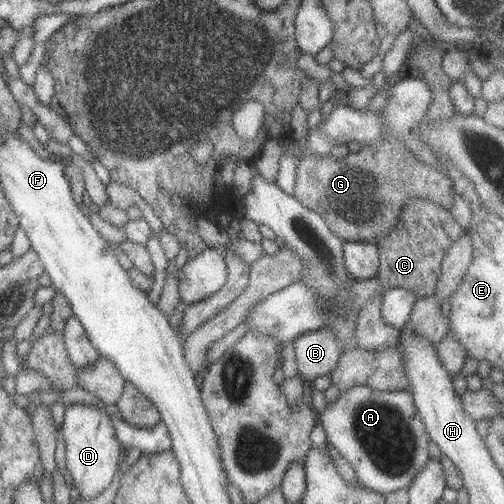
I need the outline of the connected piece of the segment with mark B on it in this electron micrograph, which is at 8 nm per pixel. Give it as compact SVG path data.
M325 327L302 334L293 340L294 374L304 380L329 374L341 353L339 341Z

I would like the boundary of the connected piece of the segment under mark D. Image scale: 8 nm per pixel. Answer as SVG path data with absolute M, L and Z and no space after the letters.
M73 403L64 408L59 431L63 435L63 441L65 441L65 470L69 474L67 480L69 486L77 490L78 501L89 501L97 497L111 482L121 459L124 457L124 451L114 438L110 418L111 416L107 415L103 409L94 405Z

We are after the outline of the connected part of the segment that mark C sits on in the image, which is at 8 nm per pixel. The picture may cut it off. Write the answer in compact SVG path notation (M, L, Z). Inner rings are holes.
M427 198L406 200L397 214L395 226L387 232L387 236L381 236L375 243L378 251L376 274L381 281L382 290L391 287L404 288L416 298L433 295L445 250L463 234L465 229L439 204Z

